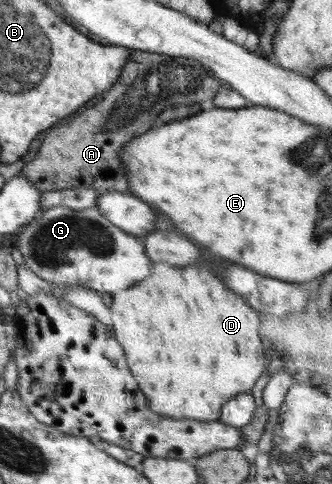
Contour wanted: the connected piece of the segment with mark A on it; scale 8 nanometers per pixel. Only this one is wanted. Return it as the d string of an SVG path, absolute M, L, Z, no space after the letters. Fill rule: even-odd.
M133 50L118 82L109 91L102 93L103 99L91 108L87 108L85 112L81 112L65 126L47 132L38 154L17 175L27 177L42 194L81 186L95 188L99 192L112 191L115 182L129 180L126 168L123 168L123 148L135 138L141 137L147 129L153 128L156 125L157 115L163 108L177 104L209 105L222 86L223 82L217 76L213 76L211 68L204 64L185 62L169 55Z

